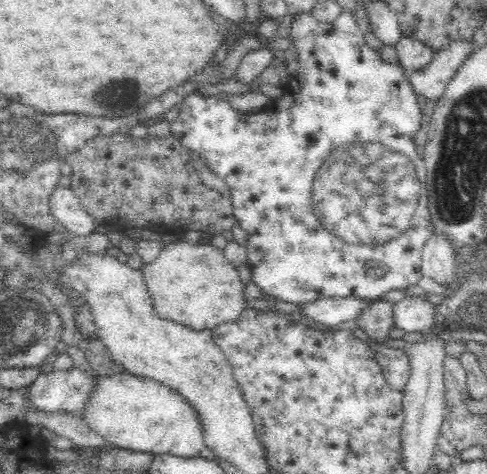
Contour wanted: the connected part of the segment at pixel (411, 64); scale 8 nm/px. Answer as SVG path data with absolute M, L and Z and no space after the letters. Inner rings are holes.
M401 36L395 48L398 53L397 64L404 71L410 72L419 71L429 65L435 53L431 47L410 36Z

